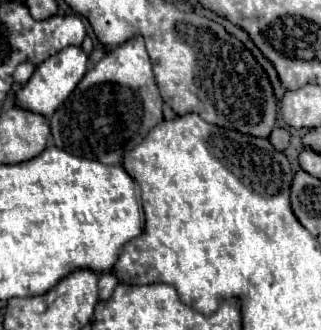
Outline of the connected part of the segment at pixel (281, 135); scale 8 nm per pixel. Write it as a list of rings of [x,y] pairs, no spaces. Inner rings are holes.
[[[274,128],[268,140],[272,142],[272,146],[276,146],[276,150],[282,152],[282,150],[286,150],[288,144],[290,144],[290,134],[288,134],[286,128]]]

